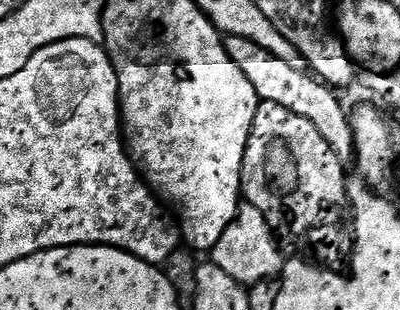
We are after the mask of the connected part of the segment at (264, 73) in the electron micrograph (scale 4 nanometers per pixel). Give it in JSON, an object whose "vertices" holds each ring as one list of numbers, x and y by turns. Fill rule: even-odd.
{"vertices":[[227,37,225,41,229,59,241,67,241,72,249,83,253,83,253,91,257,91,260,101,277,103,277,107,285,107,293,111,293,115,301,115,321,131,321,137,329,147,342,159,344,163,350,162,355,155,355,130,351,127,348,110,343,110,339,97,332,86,322,82,310,72,289,67,285,59,277,59,265,47,257,47,257,43,249,43,249,39,240,37]]}

